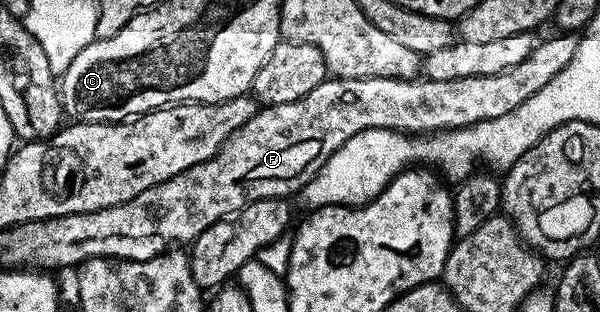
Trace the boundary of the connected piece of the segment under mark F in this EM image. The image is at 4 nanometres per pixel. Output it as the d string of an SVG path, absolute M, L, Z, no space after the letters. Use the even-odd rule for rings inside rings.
M556 36L560 38L552 38L549 42L541 41L526 60L522 60L522 64L514 64L514 68L506 68L506 72L498 72L494 76L466 76L458 80L434 80L428 78L421 80L403 80L401 78L333 78L329 77L322 84L318 84L318 88L314 88L314 92L310 92L302 100L294 100L290 104L278 104L277 106L265 106L257 109L256 115L250 120L246 120L246 124L242 124L240 128L234 131L228 139L220 145L212 158L205 159L191 166L186 172L182 172L178 176L174 176L170 180L166 180L161 186L150 188L146 192L142 192L138 196L134 196L134 200L123 202L117 206L111 206L109 210L97 210L95 214L67 214L65 218L58 218L47 223L48 238L52 243L43 242L40 238L32 238L20 250L20 258L24 262L49 262L52 266L68 266L72 262L72 246L84 246L89 242L92 246L97 246L99 253L104 256L113 256L118 260L129 260L131 262L145 262L161 253L169 244L191 244L196 241L196 237L206 228L210 228L215 224L229 216L235 215L237 212L249 206L252 202L258 202L261 198L279 198L287 199L287 194L303 191L304 185L308 183L315 174L322 168L322 164L326 164L326 160L330 160L330 156L338 149L342 148L342 144L346 144L346 140L350 140L350 136L354 136L363 130L399 130L401 132L439 132L441 130L449 130L458 126L469 126L474 122L482 120L492 120L494 116L506 116L506 112L510 112L510 108L518 108L518 104L530 100L530 96L534 96L534 92L538 92L538 88L546 88L546 84L550 84L550 80L554 80L554 76L558 76L560 72L568 64L576 52L577 39L572 36Z

